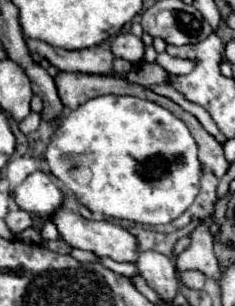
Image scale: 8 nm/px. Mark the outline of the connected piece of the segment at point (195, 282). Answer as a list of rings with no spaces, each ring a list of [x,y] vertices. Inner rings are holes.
[[[188,270],[188,272],[182,272],[182,282],[184,282],[188,288],[202,290],[202,286],[204,286],[206,278],[204,278],[204,274],[202,274],[202,272],[192,272],[192,270]]]

